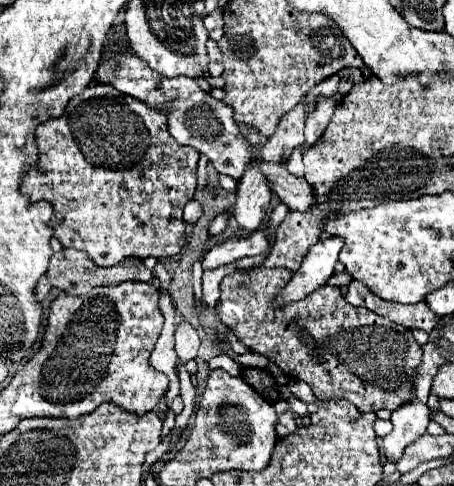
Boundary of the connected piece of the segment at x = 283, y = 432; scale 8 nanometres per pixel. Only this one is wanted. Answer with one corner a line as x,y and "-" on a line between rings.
286,409
282,415
280,415
280,419
278,419
278,425
276,425
276,431
278,431
278,435
280,437
286,437
286,435
290,435
290,433
294,433
296,431
296,421
294,421
294,413
290,411
290,409

